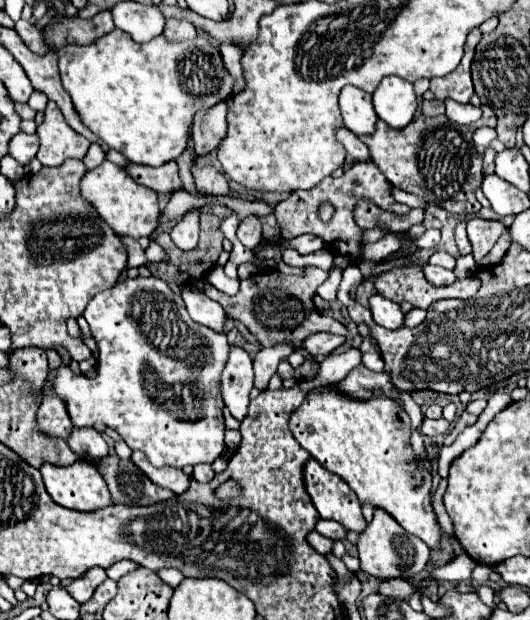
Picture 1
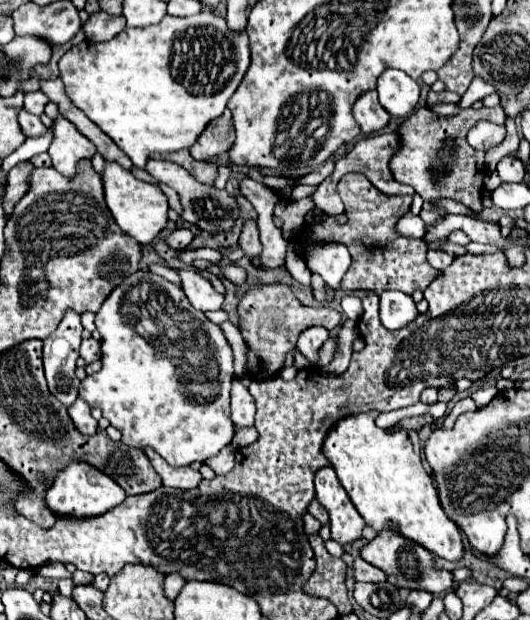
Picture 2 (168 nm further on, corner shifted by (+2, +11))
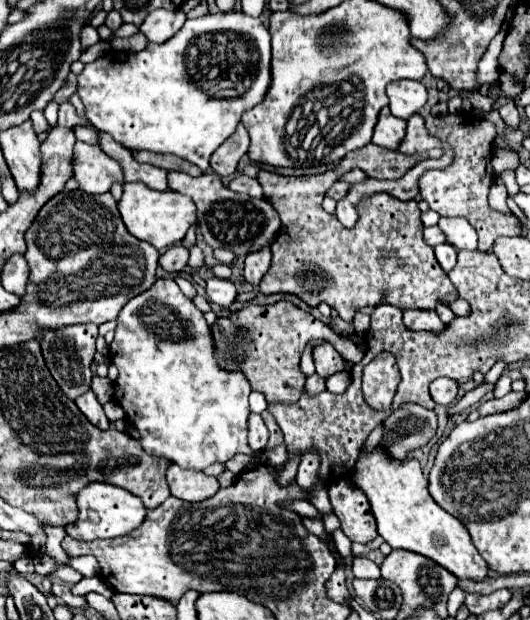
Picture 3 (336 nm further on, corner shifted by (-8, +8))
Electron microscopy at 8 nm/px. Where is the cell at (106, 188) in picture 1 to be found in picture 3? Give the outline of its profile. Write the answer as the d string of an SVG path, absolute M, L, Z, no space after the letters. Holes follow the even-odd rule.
M124 183L124 195L118 201L118 209L120 209L126 229L136 239L148 241L156 249L164 249L174 243L180 243L184 239L190 223L196 221L196 207L194 207L192 199L188 199L186 195L180 195L172 189L152 191L150 187L144 187L144 183Z

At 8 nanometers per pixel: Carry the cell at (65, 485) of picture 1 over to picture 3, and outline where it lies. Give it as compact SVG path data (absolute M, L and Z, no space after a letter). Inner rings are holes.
M88 483L88 487L84 487L76 495L76 505L78 505L78 519L66 525L66 533L78 541L94 541L126 535L132 529L136 529L146 515L146 507L140 501L140 497L132 495L130 491L124 491L122 487L112 487L110 483Z

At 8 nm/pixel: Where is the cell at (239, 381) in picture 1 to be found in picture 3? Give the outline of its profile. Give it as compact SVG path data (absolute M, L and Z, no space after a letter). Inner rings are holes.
M250 413L248 417L248 445L252 451L262 451L268 441L268 429L264 419L258 413Z

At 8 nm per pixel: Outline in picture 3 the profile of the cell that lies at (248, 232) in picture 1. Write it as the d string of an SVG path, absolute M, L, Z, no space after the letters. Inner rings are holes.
M270 247L254 251L252 255L246 255L246 261L244 261L244 279L250 281L250 283L254 283L254 285L260 283L262 275L270 267L270 259L272 259Z

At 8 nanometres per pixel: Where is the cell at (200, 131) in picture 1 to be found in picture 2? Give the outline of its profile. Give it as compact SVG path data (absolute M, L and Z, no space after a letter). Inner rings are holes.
M224 110L222 116L218 116L214 122L210 122L210 128L202 132L198 142L190 148L190 154L194 160L210 160L218 154L224 154L234 144L234 126L232 126L232 114L230 110Z

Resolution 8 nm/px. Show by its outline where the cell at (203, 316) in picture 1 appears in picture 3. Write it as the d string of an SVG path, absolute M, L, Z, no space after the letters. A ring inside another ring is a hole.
M210 277L206 279L206 297L220 307L230 307L236 299L236 287L228 279Z

